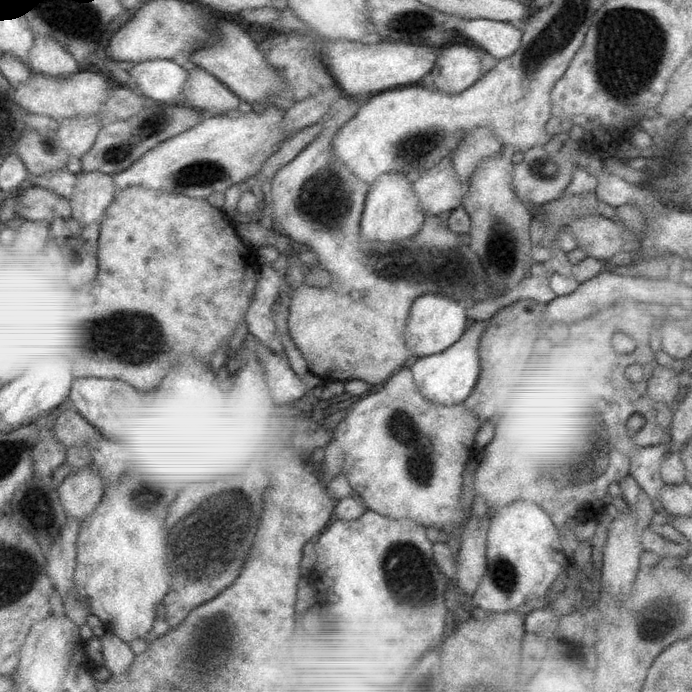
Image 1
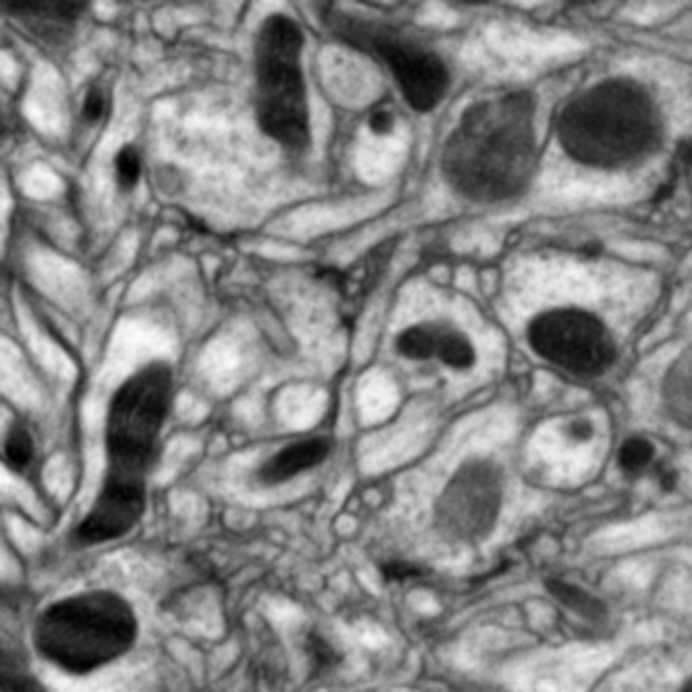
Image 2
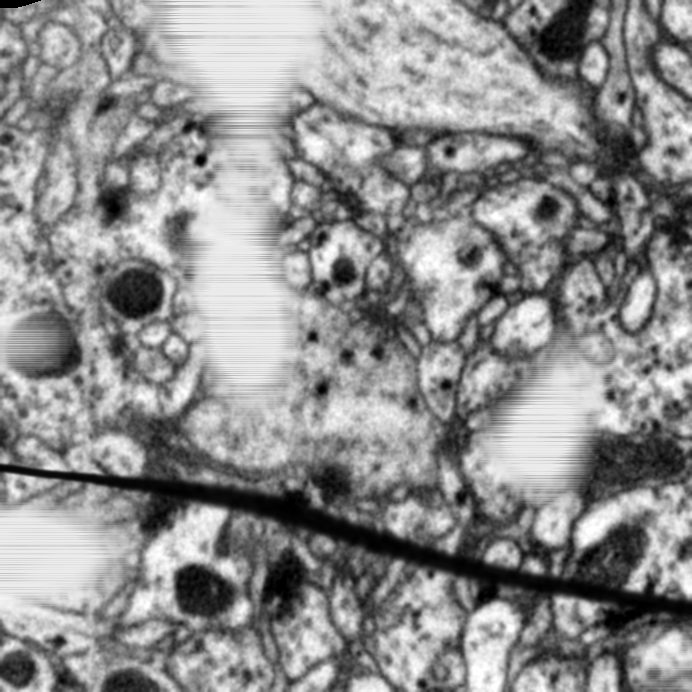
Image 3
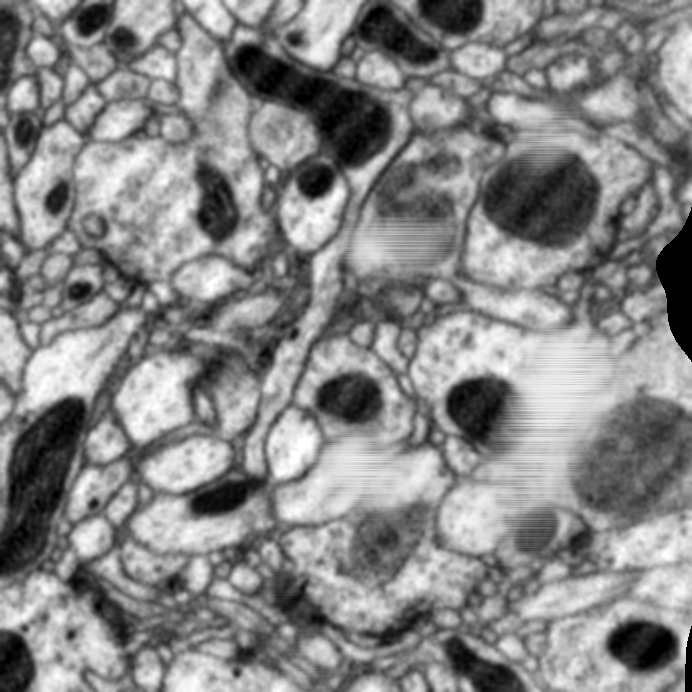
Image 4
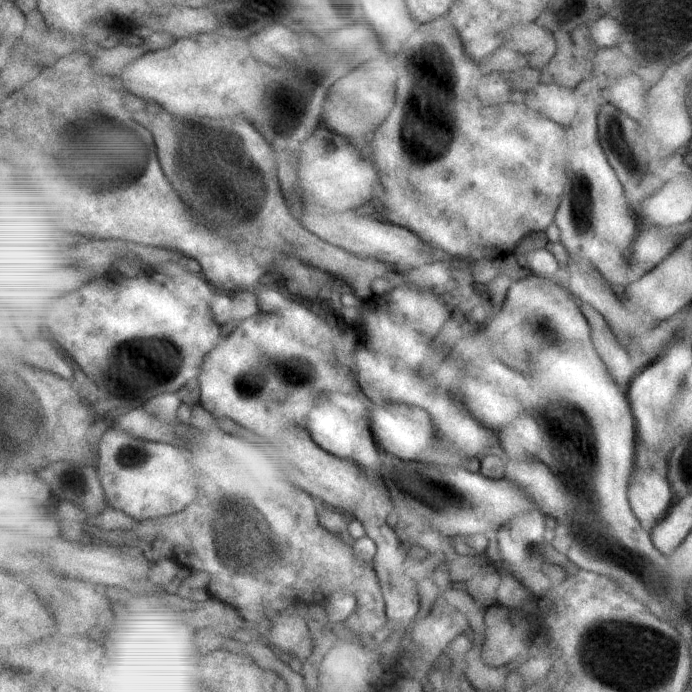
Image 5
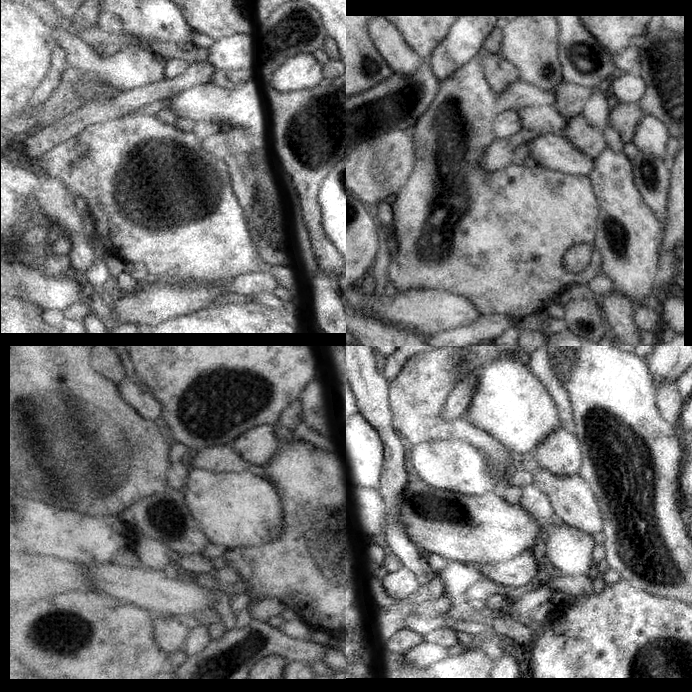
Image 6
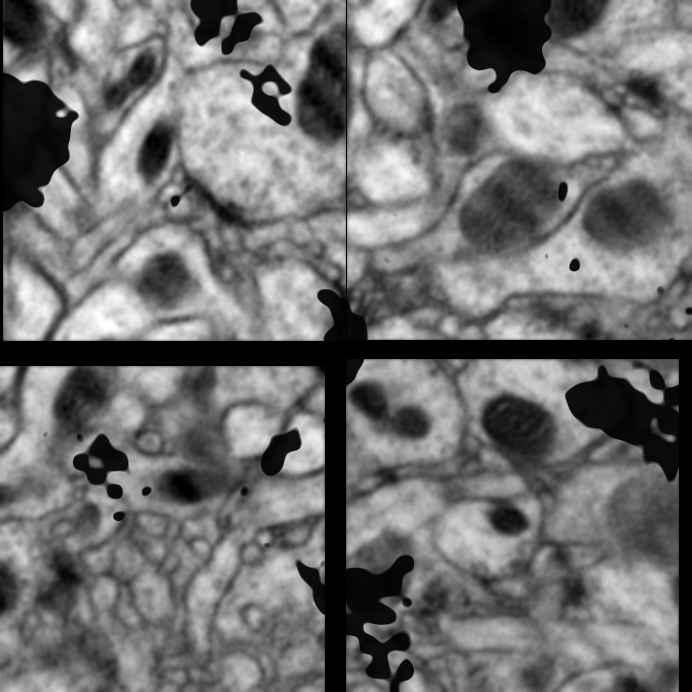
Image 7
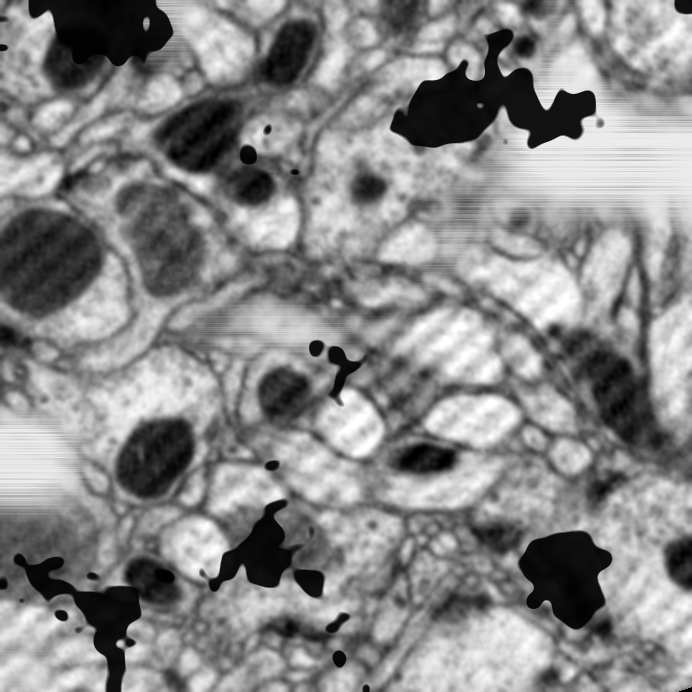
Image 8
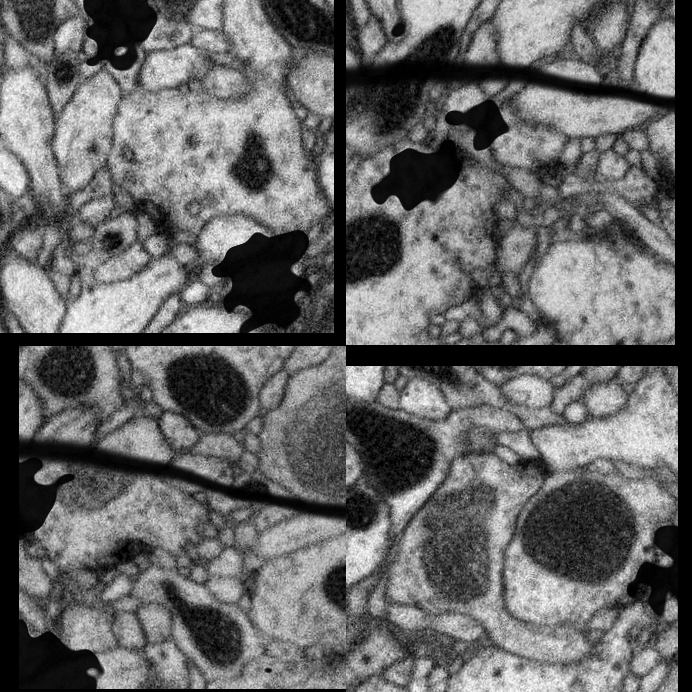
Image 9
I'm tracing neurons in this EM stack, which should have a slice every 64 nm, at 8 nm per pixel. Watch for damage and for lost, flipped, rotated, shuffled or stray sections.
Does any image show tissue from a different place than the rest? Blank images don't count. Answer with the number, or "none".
3

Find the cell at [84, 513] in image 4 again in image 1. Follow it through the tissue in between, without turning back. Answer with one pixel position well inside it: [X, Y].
[479, 145]

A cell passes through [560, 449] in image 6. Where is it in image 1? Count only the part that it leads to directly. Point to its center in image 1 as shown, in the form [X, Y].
[440, 190]

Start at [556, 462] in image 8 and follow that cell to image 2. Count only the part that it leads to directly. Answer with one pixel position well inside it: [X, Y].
[188, 509]

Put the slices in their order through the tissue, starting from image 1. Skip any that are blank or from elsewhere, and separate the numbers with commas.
1, 7, 5, 2, 6, 4, 9, 8

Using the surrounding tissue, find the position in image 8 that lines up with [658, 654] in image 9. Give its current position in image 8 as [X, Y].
[1, 398]

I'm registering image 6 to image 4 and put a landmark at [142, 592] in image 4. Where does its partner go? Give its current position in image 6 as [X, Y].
[514, 597]

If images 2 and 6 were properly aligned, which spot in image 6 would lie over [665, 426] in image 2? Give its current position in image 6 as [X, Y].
[131, 488]

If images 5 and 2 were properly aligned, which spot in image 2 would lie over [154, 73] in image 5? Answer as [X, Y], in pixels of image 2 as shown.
[551, 46]

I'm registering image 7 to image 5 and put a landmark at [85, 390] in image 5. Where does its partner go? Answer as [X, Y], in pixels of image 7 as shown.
[572, 470]

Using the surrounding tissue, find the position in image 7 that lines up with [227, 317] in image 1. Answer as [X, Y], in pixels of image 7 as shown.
[293, 197]

